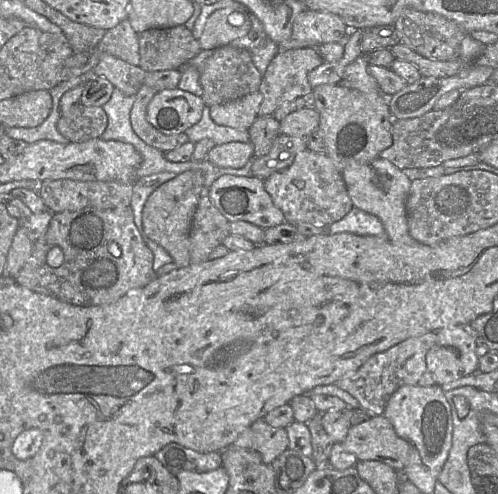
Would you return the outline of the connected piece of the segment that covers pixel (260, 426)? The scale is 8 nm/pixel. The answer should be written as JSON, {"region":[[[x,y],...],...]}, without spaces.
{"region":[[[259,419],[242,432],[233,445],[257,451],[263,462],[271,465],[289,448],[288,434],[285,428],[272,427],[264,419]]]}

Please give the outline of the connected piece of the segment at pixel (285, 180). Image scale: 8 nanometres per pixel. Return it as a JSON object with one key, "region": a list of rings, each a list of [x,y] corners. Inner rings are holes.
{"region":[[[309,149],[298,153],[288,168],[265,179],[264,187],[274,205],[282,211],[284,222],[293,225],[298,223],[331,225],[341,220],[353,208],[341,171],[326,154]]]}

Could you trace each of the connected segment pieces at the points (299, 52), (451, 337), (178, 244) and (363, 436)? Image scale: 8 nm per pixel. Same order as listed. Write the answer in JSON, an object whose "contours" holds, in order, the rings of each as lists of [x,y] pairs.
{"contours":[[[[317,47],[279,51],[270,62],[260,84],[259,92],[263,95],[263,101],[259,107],[258,116],[273,115],[284,102],[293,101],[301,96],[310,97],[313,88],[308,81],[308,75],[323,62]]],[[[461,326],[432,332],[437,333],[437,344],[428,350],[426,365],[435,385],[442,386],[478,371],[477,344]]],[[[188,170],[159,186],[148,197],[142,211],[145,234],[162,246],[179,268],[191,264],[190,230],[203,188],[204,174],[199,170]]],[[[378,415],[351,426],[342,442],[358,461],[379,461],[401,473],[411,454],[411,445],[400,438],[391,422]]]]}

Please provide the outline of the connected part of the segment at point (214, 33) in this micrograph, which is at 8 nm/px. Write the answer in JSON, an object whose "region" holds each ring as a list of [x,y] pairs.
{"region":[[[224,8],[215,11],[207,20],[198,40],[201,50],[216,50],[244,37],[251,29],[250,11]]]}

